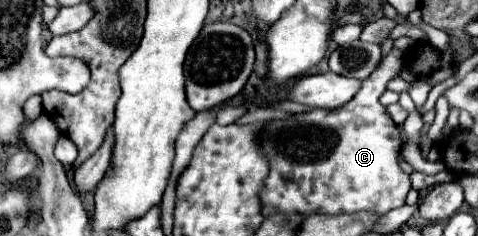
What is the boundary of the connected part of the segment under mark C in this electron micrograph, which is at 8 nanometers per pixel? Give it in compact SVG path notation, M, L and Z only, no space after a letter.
M393 47L381 67L363 81L359 93L343 105L343 109L313 109L263 123L257 139L269 163L269 175L259 191L265 219L277 213L343 215L373 211L375 215L385 215L405 205L411 181L399 167L403 139L399 127L379 103L387 81L393 79L401 67L403 51Z

